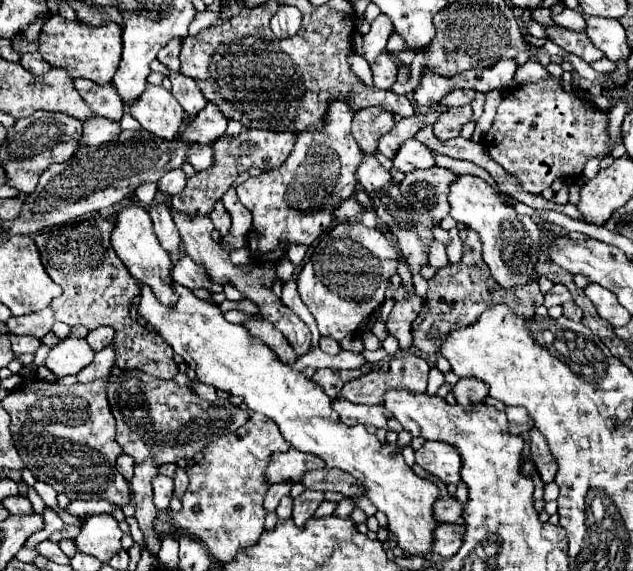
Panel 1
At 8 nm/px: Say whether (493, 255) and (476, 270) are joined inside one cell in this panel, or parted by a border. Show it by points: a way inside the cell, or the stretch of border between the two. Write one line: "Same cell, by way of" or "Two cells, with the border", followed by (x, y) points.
Two cells, with the border (466, 227), (479, 233), (484, 263), (487, 263), (491, 276), (503, 288), (511, 289), (512, 287), (526, 284), (534, 271)

